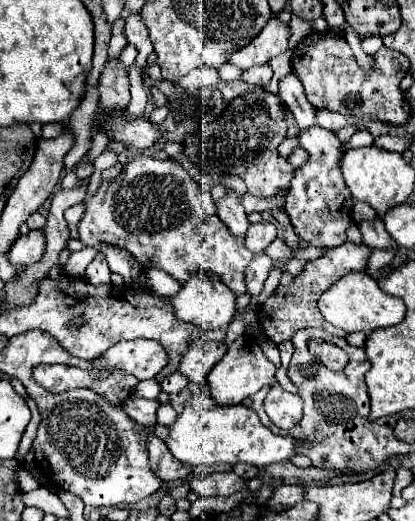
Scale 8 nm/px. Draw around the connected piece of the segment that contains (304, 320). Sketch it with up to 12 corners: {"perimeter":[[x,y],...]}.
{"perimeter":[[345,241],[307,263],[293,285],[259,309],[273,343],[321,327],[319,297],[341,277],[365,271],[373,249]]}

